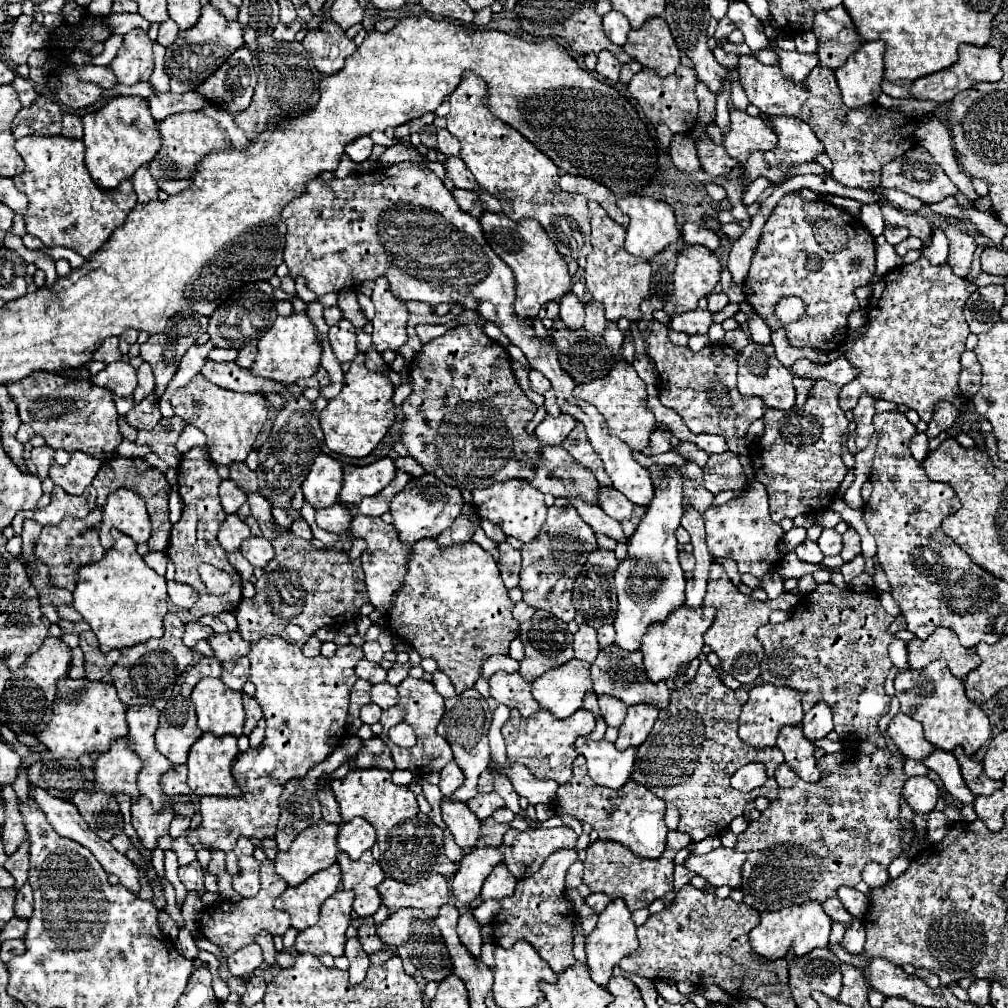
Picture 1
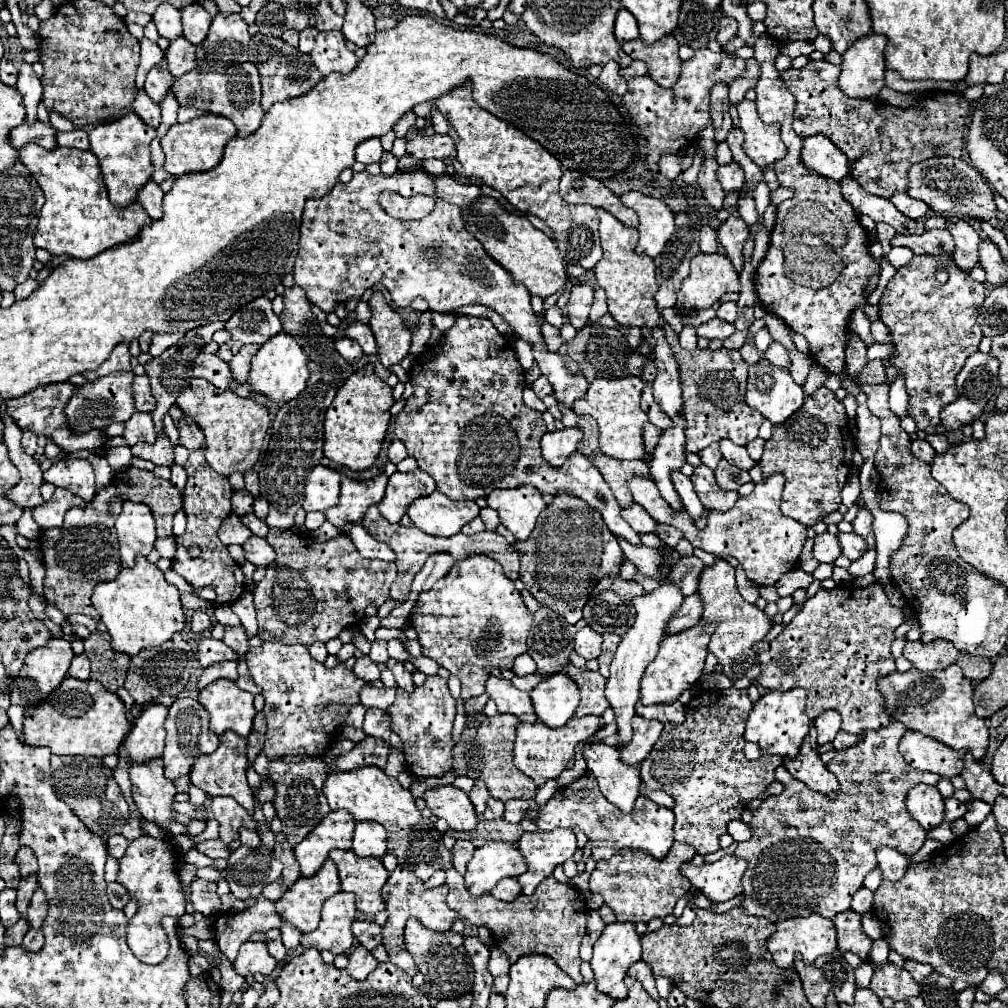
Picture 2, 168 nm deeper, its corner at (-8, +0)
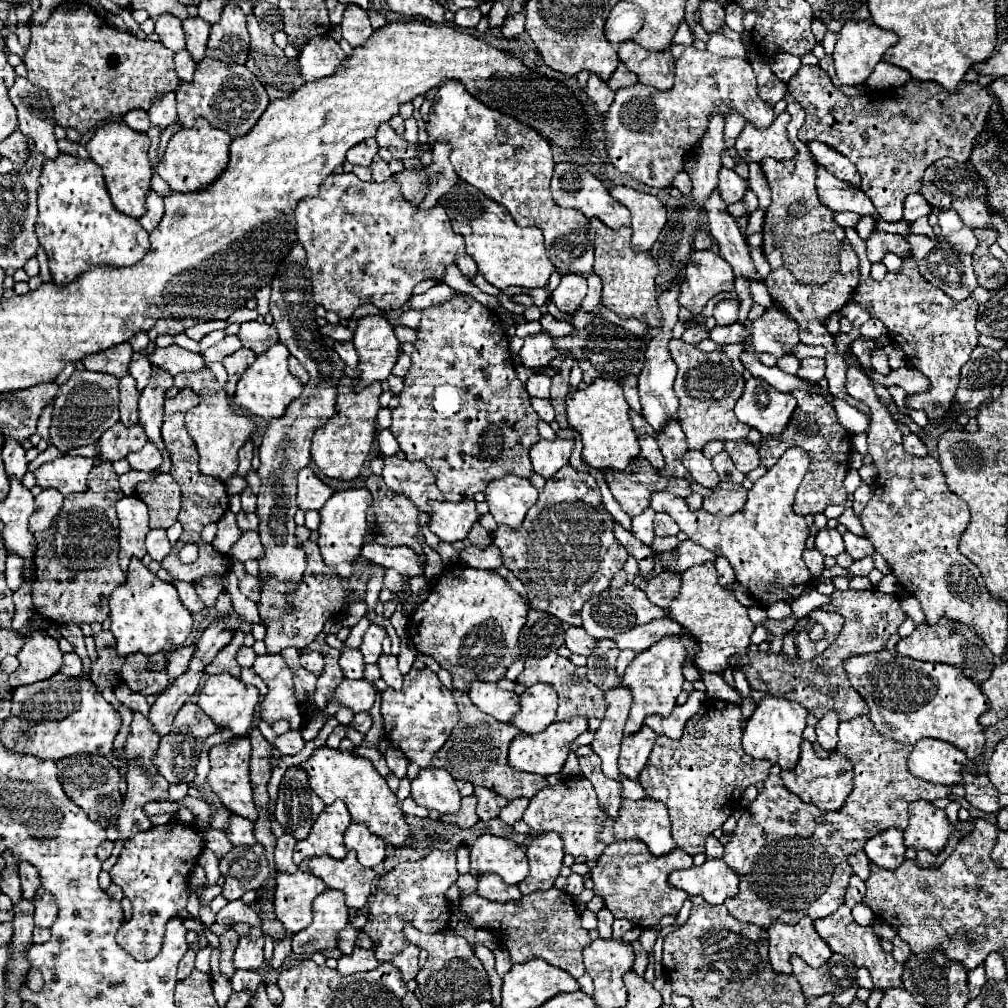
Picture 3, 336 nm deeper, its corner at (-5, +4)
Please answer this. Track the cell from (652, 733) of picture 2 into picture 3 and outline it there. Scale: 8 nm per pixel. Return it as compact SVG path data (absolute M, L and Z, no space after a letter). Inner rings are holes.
M646 725L640 731L626 735L622 739L622 751L618 757L618 765L624 777L630 777L630 779L638 777L638 773L644 769L648 761L654 739L656 739L656 733Z

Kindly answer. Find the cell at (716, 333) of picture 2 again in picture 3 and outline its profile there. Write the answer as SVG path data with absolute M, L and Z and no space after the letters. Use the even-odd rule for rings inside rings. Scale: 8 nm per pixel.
M732 323L732 325L716 325L714 329L710 329L710 339L714 343L718 343L720 347L722 345L728 345L728 343L738 343L738 341L744 341L746 339L746 329L744 325L740 323Z

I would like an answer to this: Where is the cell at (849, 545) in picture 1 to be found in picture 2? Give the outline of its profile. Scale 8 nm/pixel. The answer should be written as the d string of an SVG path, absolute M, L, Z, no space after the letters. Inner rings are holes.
M861 507L855 521L853 521L853 527L855 527L855 533L865 537L871 545L871 549L875 549L875 537L873 537L873 529L871 529L871 523L873 523L873 515L869 509Z

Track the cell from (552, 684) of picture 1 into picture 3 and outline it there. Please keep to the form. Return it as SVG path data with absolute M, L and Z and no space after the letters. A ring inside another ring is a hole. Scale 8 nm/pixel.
M536 683L520 695L520 713L510 721L522 733L540 733L556 721L558 693L548 683Z

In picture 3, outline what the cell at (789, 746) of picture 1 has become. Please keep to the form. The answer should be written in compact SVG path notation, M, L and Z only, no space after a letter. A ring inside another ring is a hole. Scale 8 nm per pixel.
M804 739L800 745L800 759L798 759L796 767L782 771L782 781L784 781L786 789L790 789L798 797L802 797L802 801L812 803L824 811L836 811L846 801L846 795L852 791L852 765L848 759L844 759L836 753L832 753L828 759L816 757L812 743Z

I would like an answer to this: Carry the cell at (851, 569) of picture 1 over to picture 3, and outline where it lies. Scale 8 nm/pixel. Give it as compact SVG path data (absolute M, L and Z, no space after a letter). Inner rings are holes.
M864 557L864 559L858 559L858 561L854 561L854 563L848 567L850 575L868 575L872 569L874 569L872 557Z

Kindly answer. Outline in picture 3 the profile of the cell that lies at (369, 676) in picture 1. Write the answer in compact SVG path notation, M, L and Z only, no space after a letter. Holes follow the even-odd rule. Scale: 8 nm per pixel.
M342 649L340 667L344 671L344 677L362 679L366 663L364 663L364 657L362 657L362 653L358 649Z

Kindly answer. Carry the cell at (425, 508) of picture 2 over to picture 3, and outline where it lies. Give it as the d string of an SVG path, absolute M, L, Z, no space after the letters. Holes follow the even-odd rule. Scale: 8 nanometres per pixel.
M428 501L430 505L430 531L442 541L454 543L468 537L468 531L474 521L478 521L476 501Z

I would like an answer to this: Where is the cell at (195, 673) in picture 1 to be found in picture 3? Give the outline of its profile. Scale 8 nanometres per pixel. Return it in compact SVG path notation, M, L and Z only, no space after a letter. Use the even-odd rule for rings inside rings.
M234 633L234 639L224 647L224 649L220 649L218 651L218 655L214 657L214 661L206 667L206 673L208 675L216 675L216 673L222 673L222 671L226 671L226 673L230 673L230 675L234 675L234 677L240 677L240 665L236 663L236 651L238 651L238 647L242 645L242 641L244 641L244 633Z

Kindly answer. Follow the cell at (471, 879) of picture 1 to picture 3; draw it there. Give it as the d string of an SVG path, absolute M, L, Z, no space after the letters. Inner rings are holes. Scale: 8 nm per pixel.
M480 835L470 847L470 861L472 875L496 873L508 885L518 885L528 875L524 849L510 839L496 835Z

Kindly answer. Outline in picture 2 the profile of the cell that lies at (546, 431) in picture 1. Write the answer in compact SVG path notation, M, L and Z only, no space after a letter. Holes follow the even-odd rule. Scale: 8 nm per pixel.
M561 429L545 433L541 439L541 455L551 467L561 467L581 441L581 429Z

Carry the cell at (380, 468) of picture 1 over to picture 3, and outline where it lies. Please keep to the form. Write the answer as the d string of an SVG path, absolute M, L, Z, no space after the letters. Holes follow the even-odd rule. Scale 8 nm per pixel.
M366 487L338 489L326 505L320 509L320 527L318 527L318 547L324 561L334 569L336 575L348 577L352 573L352 561L360 555L360 547L366 541L366 511L372 505L372 493Z

